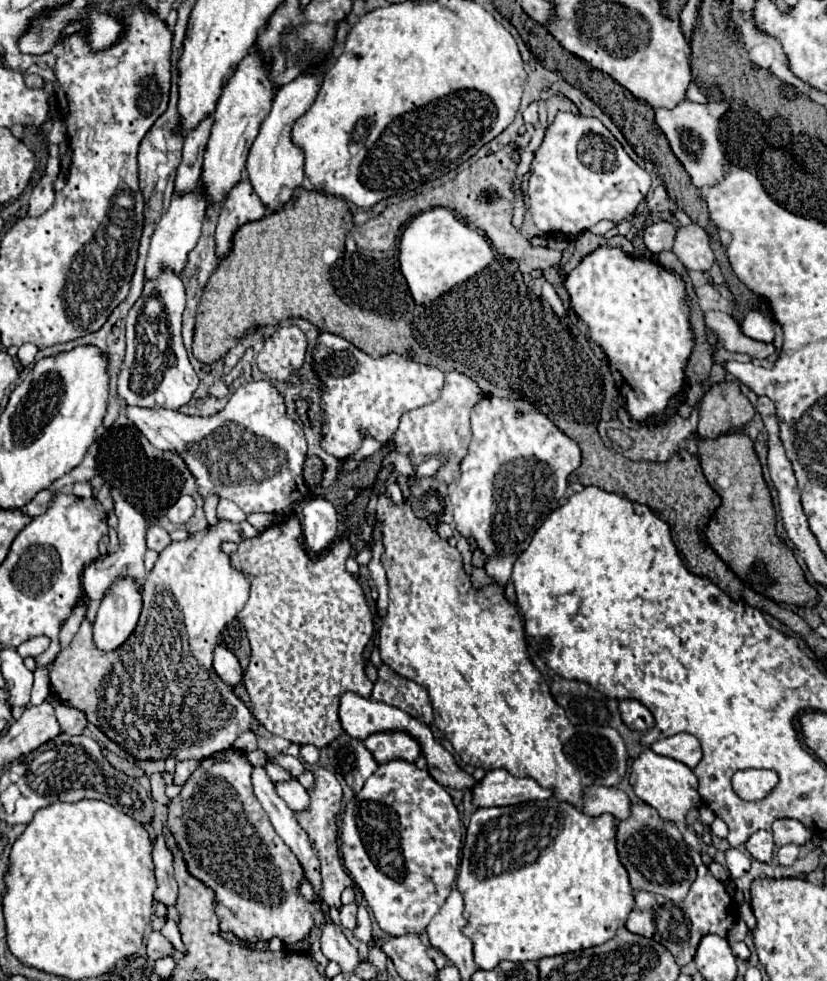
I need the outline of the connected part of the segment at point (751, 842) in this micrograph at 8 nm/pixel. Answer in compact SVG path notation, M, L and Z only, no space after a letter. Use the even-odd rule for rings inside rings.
M758 830L756 834L752 834L746 842L746 850L752 854L752 858L756 858L758 862L770 862L774 856L774 840L772 840L772 832L768 830Z

